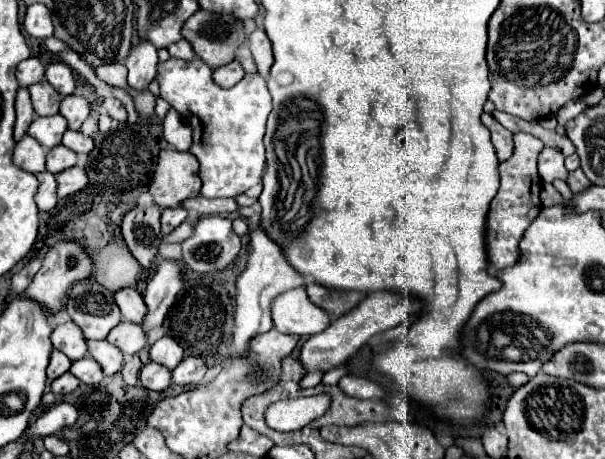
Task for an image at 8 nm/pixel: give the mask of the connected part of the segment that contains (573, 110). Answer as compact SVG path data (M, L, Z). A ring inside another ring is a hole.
M570 100L566 102L558 112L556 112L556 120L560 126L564 126L568 120L576 118L580 112L584 112L586 106L584 106L584 100Z

